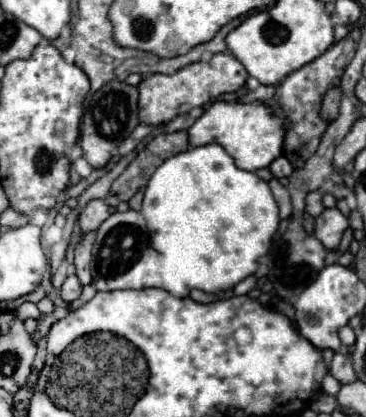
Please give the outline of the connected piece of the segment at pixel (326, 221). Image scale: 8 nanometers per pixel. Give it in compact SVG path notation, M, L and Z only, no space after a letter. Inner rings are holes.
M325 209L317 219L315 219L315 237L323 243L327 251L335 251L339 247L339 241L349 227L347 217L341 215L339 209Z

